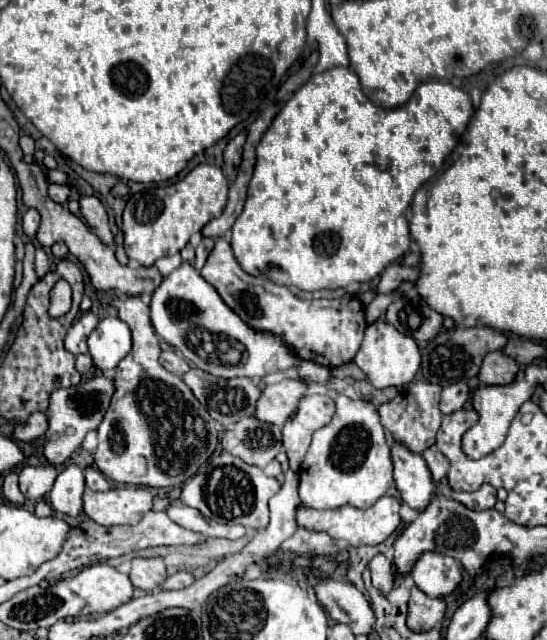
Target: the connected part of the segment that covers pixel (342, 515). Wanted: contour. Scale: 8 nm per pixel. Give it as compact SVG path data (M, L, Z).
M383 496L379 498L371 508L361 510L355 506L341 506L335 510L313 510L313 508L299 508L297 510L297 522L299 526L307 530L325 530L333 540L345 542L349 546L361 546L361 544L381 544L387 540L395 528L401 522L399 516L401 500L395 496Z

